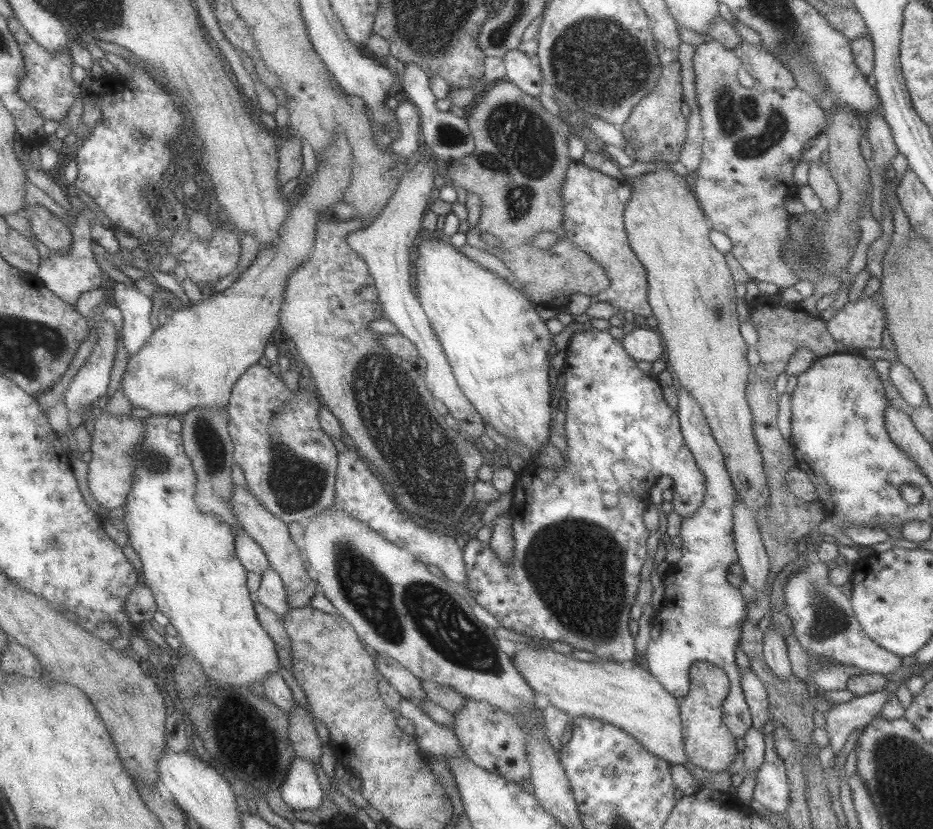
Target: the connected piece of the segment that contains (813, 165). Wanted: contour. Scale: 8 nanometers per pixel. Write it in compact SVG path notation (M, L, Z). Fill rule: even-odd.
M820 158L810 162L807 185L818 196L822 210L831 213L838 208L840 200L838 186L831 178L825 159Z

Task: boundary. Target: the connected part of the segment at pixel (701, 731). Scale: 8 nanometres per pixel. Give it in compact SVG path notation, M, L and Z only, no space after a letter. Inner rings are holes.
M693 662L689 668L689 691L685 697L677 699L682 723L684 752L686 752L687 760L693 766L715 774L727 769L738 753L735 748L736 738L728 732L727 726L723 725L720 718L720 707L730 690L730 683L723 670L709 662Z

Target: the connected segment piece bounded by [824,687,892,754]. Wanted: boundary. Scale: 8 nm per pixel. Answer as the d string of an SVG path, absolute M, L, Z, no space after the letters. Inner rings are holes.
M886 687L875 693L856 696L849 702L833 704L825 714L824 731L834 754L842 750L853 730L867 726L879 715L888 702L891 691L891 687Z

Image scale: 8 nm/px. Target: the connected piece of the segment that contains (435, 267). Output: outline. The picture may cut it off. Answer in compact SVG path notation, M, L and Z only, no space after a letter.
M455 232L450 237L451 244L445 244L441 240L433 241L421 241L417 246L417 258L415 260L415 275L413 279L413 288L419 304L429 321L433 333L439 340L441 349L445 353L445 358L451 367L453 376L459 388L463 391L463 394L467 397L467 400L473 405L473 408L477 411L477 414L487 422L493 430L496 430L499 434L502 434L504 438L511 438L515 442L519 442L521 446L525 446L529 452L531 452L533 458L537 455L543 444L549 443L549 425L551 424L551 394L549 394L549 356L547 351L550 347L551 335L545 326L545 320L543 321L533 307L530 306L530 300L527 300L521 292L517 289L509 286L503 278L497 276L494 273L484 270L478 264L468 260L457 247L466 244L466 234L461 232Z

